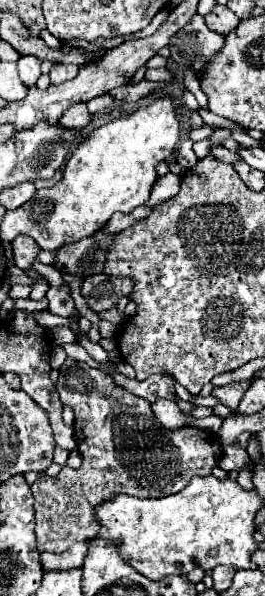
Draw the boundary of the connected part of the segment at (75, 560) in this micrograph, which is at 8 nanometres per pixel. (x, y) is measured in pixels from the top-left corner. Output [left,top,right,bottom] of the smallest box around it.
[41,543,87,569]

